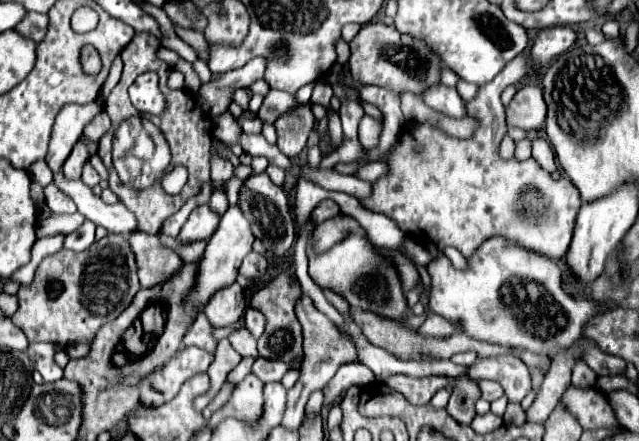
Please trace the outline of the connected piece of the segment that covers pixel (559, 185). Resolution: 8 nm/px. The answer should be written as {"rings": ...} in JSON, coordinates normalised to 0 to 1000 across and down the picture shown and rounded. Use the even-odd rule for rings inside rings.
{"rings":[[[823,118],[811,122],[804,136],[798,136],[789,159],[748,209],[748,231],[732,231],[736,263],[748,268],[751,290],[742,299],[732,317],[717,317],[692,304],[689,295],[676,290],[673,281],[654,281],[645,295],[632,299],[626,308],[626,327],[607,358],[610,390],[582,417],[585,435],[576,454],[567,463],[585,481],[598,481],[607,494],[613,494],[626,522],[651,540],[657,553],[664,553],[679,585],[692,576],[695,558],[717,562],[729,585],[751,558],[754,544],[770,535],[792,535],[795,549],[808,549],[826,567],[836,567],[842,576],[861,580],[861,585],[879,585],[889,571],[898,503],[908,476],[908,440],[898,426],[898,417],[889,404],[864,408],[858,390],[851,390],[836,358],[811,367],[811,363],[786,363],[779,349],[779,327],[792,304],[792,263],[789,240],[782,231],[782,213],[792,195],[811,190],[817,177],[823,177],[833,163],[833,136]],[[648,331],[657,331],[660,345],[648,345]]]}

